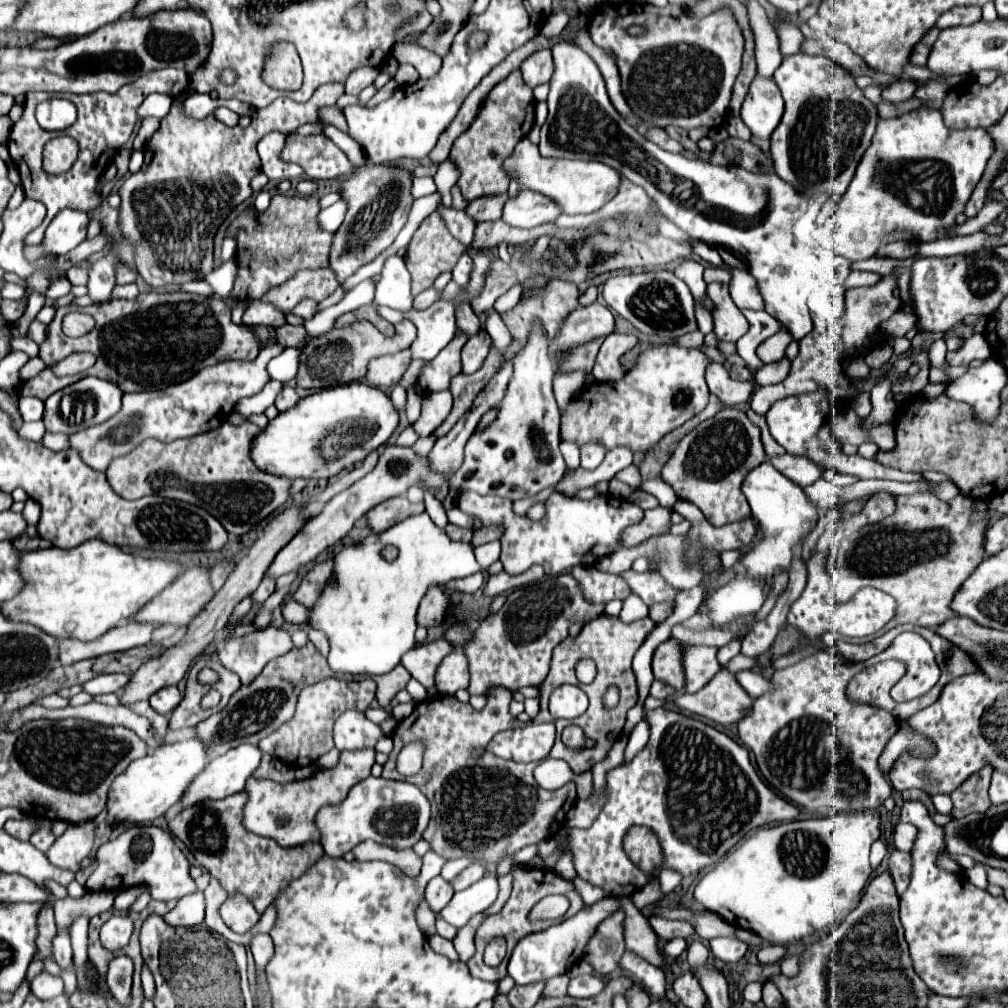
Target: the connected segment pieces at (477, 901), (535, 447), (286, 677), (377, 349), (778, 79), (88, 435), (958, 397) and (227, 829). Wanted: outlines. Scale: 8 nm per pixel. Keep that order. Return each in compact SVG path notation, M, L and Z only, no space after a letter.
M485 875L483 879L479 879L477 883L473 883L471 887L459 891L453 895L453 899L445 905L445 909L441 911L441 917L445 917L447 923L451 923L453 927L463 927L475 913L485 911L487 907L491 907L495 903L499 895L499 885L497 885L497 877L495 875Z
M535 325L525 349L513 359L515 371L497 407L497 417L467 441L465 461L449 479L449 489L457 493L475 491L479 495L499 495L517 501L533 497L561 481L567 465L559 451L559 407L551 387L555 369L545 353L547 347L549 341L543 337L541 327Z
M307 643L307 647L293 647L291 653L269 661L255 681L251 681L249 685L241 685L231 695L229 705L221 713L211 715L209 719L201 721L201 725L197 725L197 733L209 745L211 755L223 755L227 749L241 743L259 743L263 737L271 735L273 729L279 729L295 715L297 693L301 693L301 689L333 675L347 681L363 679L359 675L333 673L327 665L327 659L311 643Z
M403 321L395 325L395 335L391 339L383 337L377 331L369 331L369 323L357 323L345 329L331 329L329 333L317 337L317 341L309 341L301 355L301 365L297 373L297 385L303 389L325 389L325 387L337 387L345 385L357 379L365 377L367 363L371 357L397 353L401 349L411 347L413 339L417 335L417 329L411 321Z
M789 55L773 79L785 101L785 113L771 135L769 149L775 173L799 195L817 199L819 205L827 199L839 199L871 145L879 119L877 105L863 95L849 71L825 55Z
M271 343L261 349L259 357L251 363L247 361L225 361L203 369L189 381L173 385L165 391L145 391L145 393L127 393L123 395L121 411L109 421L89 427L81 433L69 437L71 447L79 451L81 459L95 471L107 471L109 463L129 451L133 451L145 439L157 439L163 443L175 439L187 439L209 429L223 425L243 397L253 397L271 381L267 373L267 363L277 357L285 347L281 343Z
M997 361L981 367L969 367L959 379L947 381L945 395L953 401L967 403L981 423L993 423L1001 411L1001 391L1007 385L1007 371Z
M241 791L219 801L205 801L185 807L173 819L169 819L169 829L187 845L199 865L219 881L229 897L241 893L259 913L263 913L275 901L275 897L289 887L289 881L299 879L301 873L305 875L325 853L319 843L284 848L269 837L247 831L243 825L245 801L247 793Z

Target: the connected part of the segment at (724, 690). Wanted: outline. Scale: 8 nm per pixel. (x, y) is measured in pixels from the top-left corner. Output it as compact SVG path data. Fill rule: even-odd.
M731 641L729 645L721 647L717 659L721 661L723 667L721 667L721 671L717 673L717 677L713 677L713 681L709 681L709 685L705 685L705 689L701 689L701 693L693 693L693 695L683 693L683 695L679 695L677 701L675 701L675 705L677 705L679 709L685 709L685 711L689 711L689 713L693 713L693 715L699 715L699 717L705 717L705 719L715 721L715 723L719 723L719 725L737 723L739 719L743 719L743 717L751 711L755 699L753 699L749 693L745 693L745 689L741 689L739 681L735 679L735 673L731 673L731 671L727 669L727 663L739 653L739 649L741 649L741 643L739 643L739 641Z

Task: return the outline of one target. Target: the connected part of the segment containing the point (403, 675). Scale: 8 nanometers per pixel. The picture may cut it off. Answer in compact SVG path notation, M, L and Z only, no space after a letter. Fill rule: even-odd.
M397 665L391 673L379 675L379 677L371 677L371 679L377 683L377 701L381 703L383 709L389 709L391 699L395 697L397 691L401 691L407 685L411 675L405 671L403 665Z

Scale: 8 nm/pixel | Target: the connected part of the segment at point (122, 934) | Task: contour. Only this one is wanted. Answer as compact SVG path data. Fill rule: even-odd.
M117 913L111 915L101 927L101 943L105 949L117 951L129 943L131 933L133 933L133 919L125 913Z

